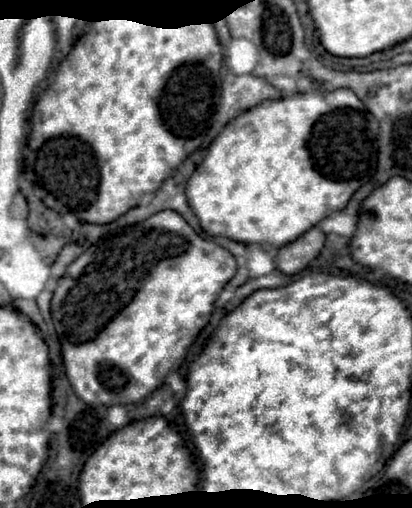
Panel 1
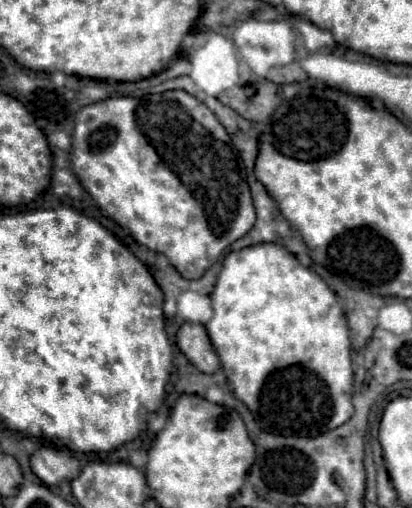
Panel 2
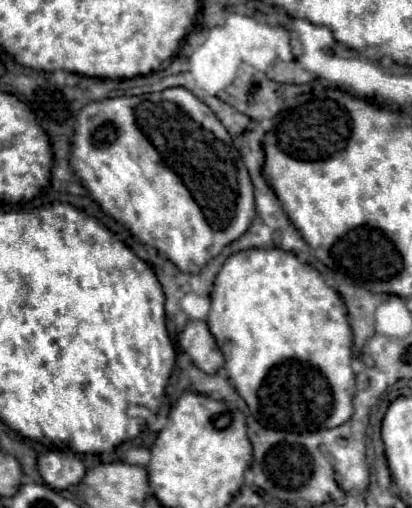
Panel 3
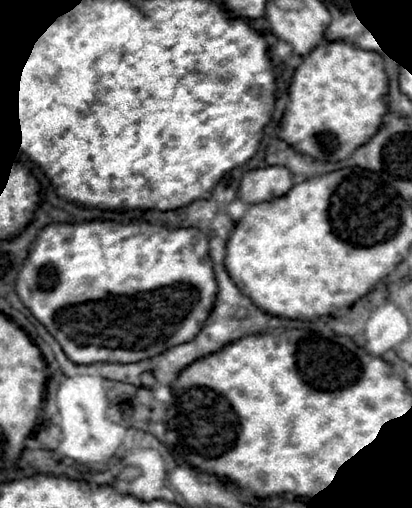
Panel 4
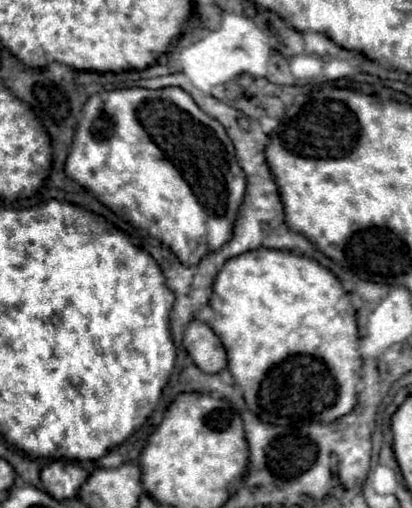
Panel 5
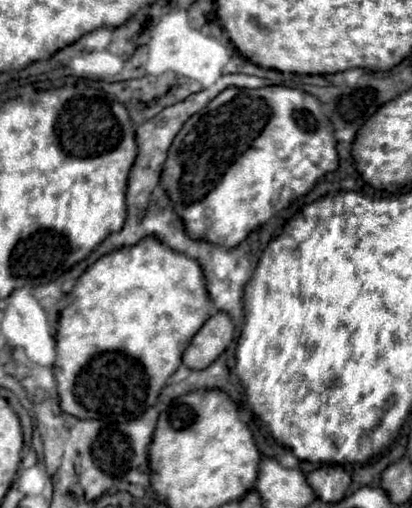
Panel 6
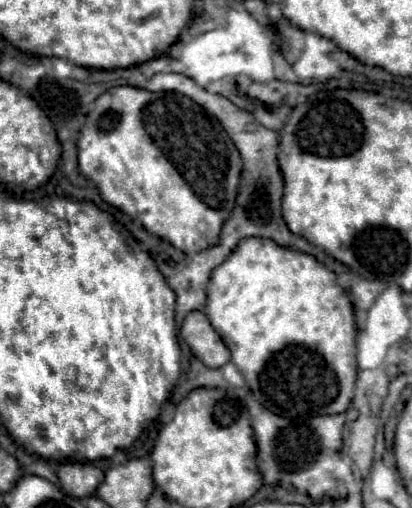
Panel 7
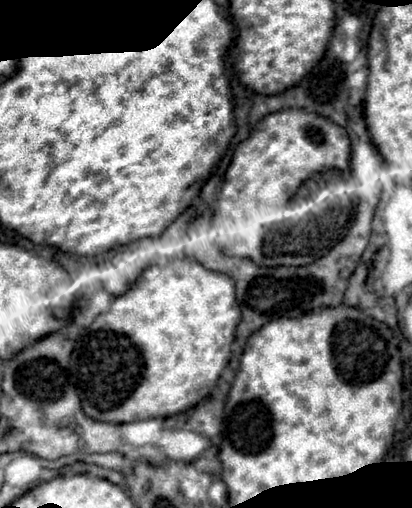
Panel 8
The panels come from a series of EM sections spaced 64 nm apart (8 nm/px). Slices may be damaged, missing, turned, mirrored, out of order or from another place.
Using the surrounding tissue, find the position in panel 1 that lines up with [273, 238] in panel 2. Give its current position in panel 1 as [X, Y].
[181, 190]

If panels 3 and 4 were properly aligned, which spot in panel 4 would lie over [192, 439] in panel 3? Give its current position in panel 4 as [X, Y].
[318, 107]

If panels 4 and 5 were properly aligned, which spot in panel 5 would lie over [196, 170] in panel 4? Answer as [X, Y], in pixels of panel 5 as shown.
[143, 310]

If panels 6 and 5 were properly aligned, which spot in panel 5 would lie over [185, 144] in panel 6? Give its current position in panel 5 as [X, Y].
[221, 150]

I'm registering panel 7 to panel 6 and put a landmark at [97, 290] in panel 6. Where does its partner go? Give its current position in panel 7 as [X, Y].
[314, 289]

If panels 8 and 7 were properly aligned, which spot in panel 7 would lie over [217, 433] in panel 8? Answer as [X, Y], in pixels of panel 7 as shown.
[385, 283]

